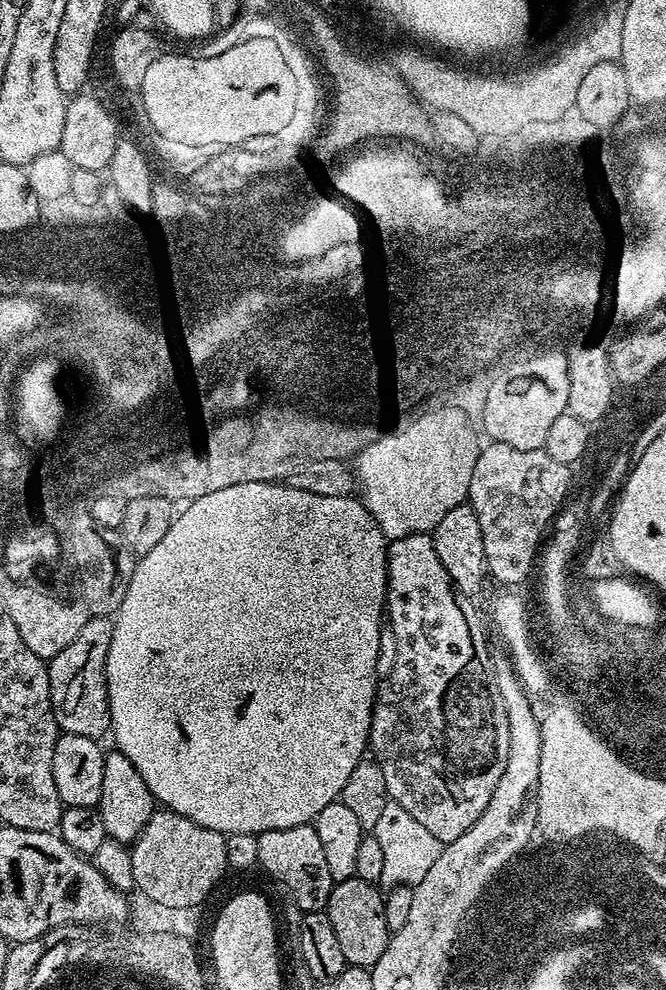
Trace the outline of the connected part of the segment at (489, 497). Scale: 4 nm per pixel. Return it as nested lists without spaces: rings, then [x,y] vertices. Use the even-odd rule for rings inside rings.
[[[497,440],[485,443],[474,462],[474,474],[470,478],[467,503],[478,514],[478,526],[482,526],[482,546],[486,550],[487,573],[504,586],[516,586],[528,575],[533,575],[542,541],[557,513],[569,499],[568,487],[572,484],[573,469],[552,458],[544,448],[516,450]]]

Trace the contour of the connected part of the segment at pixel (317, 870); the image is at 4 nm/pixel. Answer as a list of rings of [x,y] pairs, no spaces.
[[[312,824],[261,832],[256,836],[256,841],[262,868],[265,868],[274,879],[281,880],[296,895],[296,904],[300,907],[301,913],[327,909],[334,882],[330,878],[330,870],[326,867],[322,841]]]

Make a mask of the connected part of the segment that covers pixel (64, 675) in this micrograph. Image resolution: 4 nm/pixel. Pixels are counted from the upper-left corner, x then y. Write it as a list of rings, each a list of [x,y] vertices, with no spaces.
[[[88,616],[82,630],[66,650],[47,661],[50,678],[50,702],[56,726],[60,732],[82,734],[91,740],[109,735],[112,723],[108,709],[108,683],[106,682],[106,654],[110,650],[112,620],[106,616]]]

